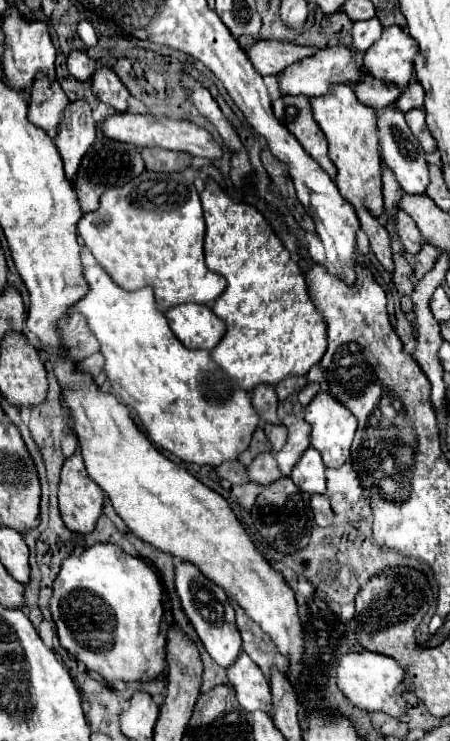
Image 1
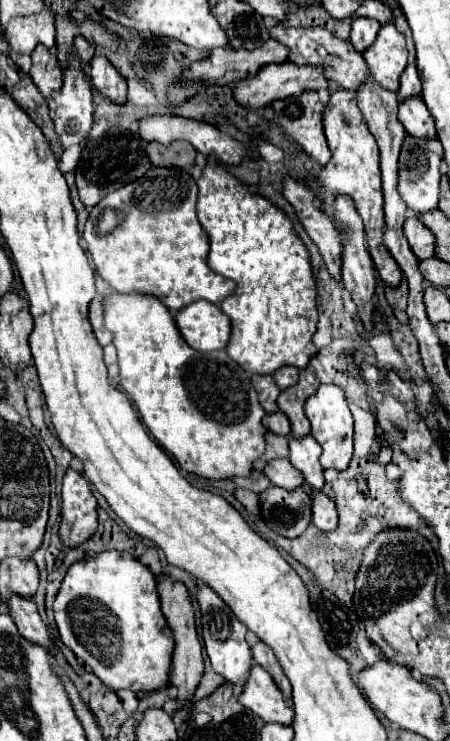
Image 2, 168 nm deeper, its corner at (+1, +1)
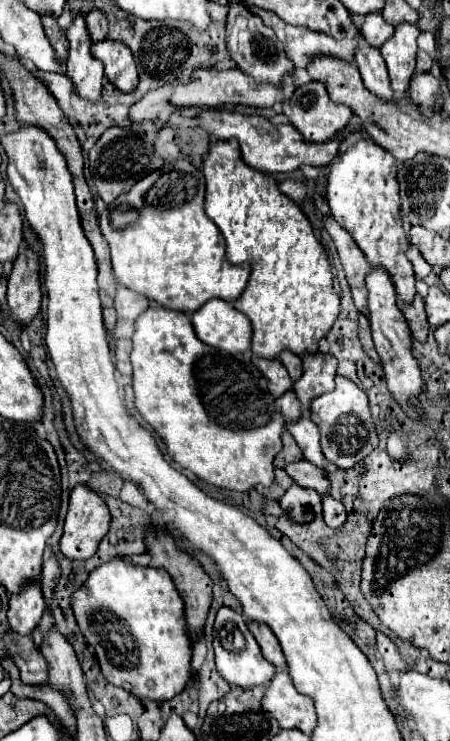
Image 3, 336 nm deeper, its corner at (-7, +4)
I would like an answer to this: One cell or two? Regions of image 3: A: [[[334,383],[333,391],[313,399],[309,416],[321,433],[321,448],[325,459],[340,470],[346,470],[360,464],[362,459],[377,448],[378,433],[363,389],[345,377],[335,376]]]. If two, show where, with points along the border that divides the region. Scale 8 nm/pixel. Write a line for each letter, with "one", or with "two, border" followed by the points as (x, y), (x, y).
A: one

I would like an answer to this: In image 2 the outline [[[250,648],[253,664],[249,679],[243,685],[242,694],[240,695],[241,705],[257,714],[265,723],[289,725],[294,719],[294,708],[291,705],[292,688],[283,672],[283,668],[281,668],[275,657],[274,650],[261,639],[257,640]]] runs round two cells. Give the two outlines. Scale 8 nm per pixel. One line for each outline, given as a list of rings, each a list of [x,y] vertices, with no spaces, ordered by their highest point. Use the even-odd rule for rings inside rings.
[[[261,639],[257,640],[250,648],[252,650],[253,663],[261,666],[270,674],[271,678],[277,683],[277,687],[280,688],[282,696],[284,696],[287,701],[291,702],[292,688],[287,676],[283,672],[283,668],[281,668],[281,665],[279,665],[275,657],[274,650]]]
[[[254,663],[249,679],[243,685],[240,703],[265,723],[289,725],[294,719],[291,702],[282,696],[280,688],[270,674]]]

